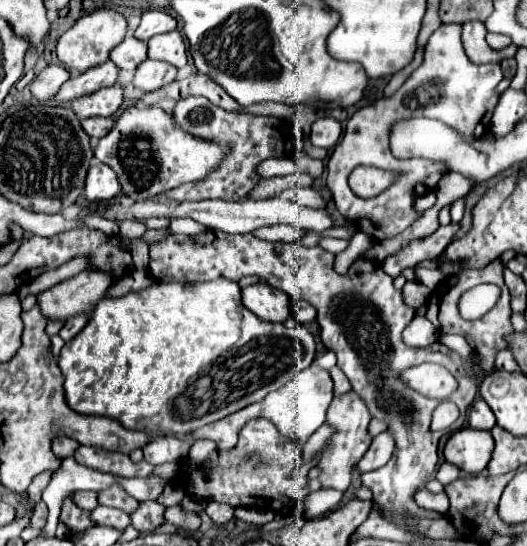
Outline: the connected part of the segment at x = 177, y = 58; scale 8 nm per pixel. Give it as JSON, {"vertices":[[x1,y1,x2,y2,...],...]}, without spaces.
{"vertices":[[169,31,165,35,151,37,149,39,149,57,167,61,181,69,187,63,187,51,185,51,185,43,183,43,183,37,179,35,179,31]]}

